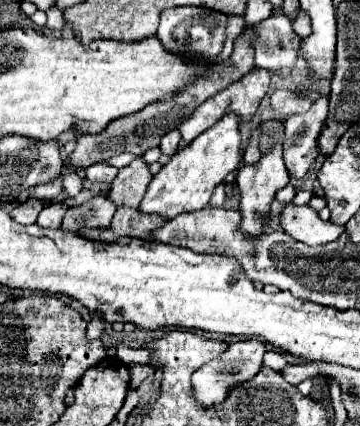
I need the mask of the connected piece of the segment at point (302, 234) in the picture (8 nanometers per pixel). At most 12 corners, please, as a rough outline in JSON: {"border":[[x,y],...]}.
{"border":[[286,204],[280,226],[308,246],[332,242],[344,226],[314,208]]}

